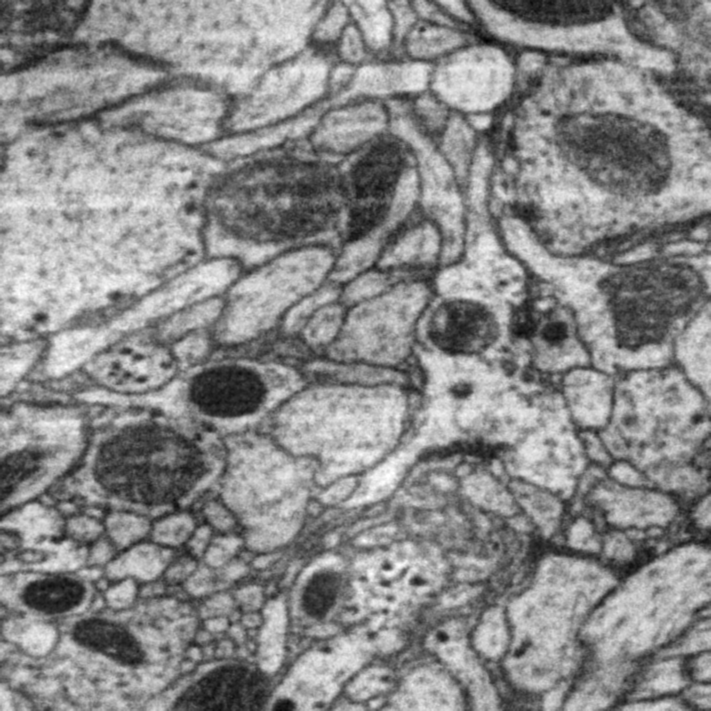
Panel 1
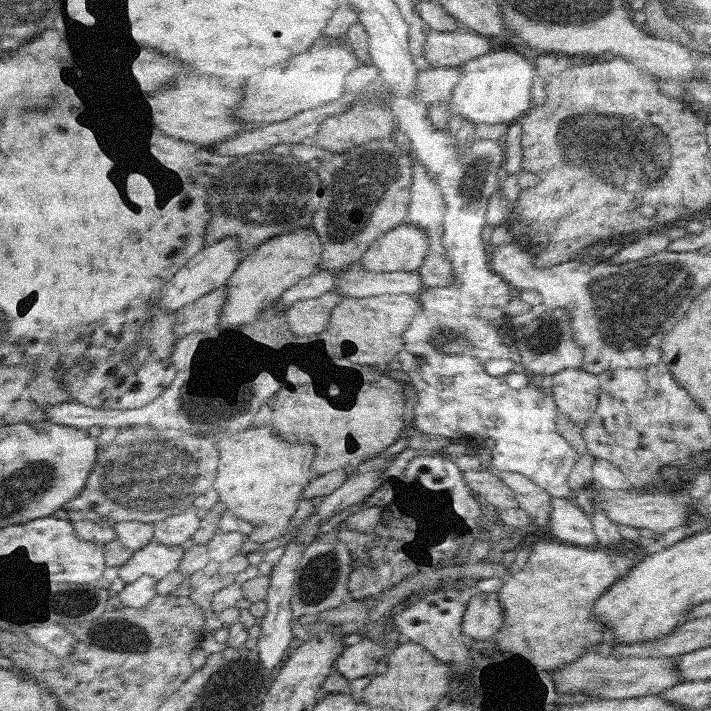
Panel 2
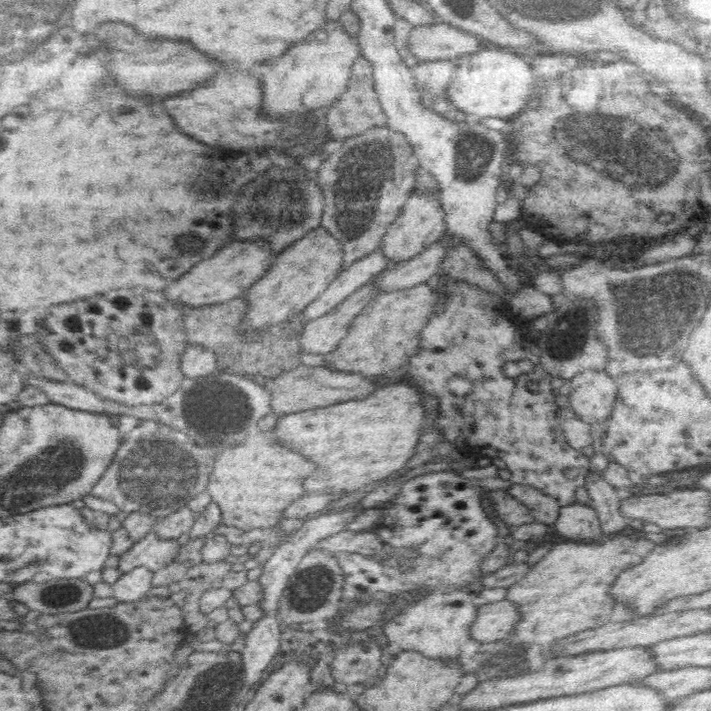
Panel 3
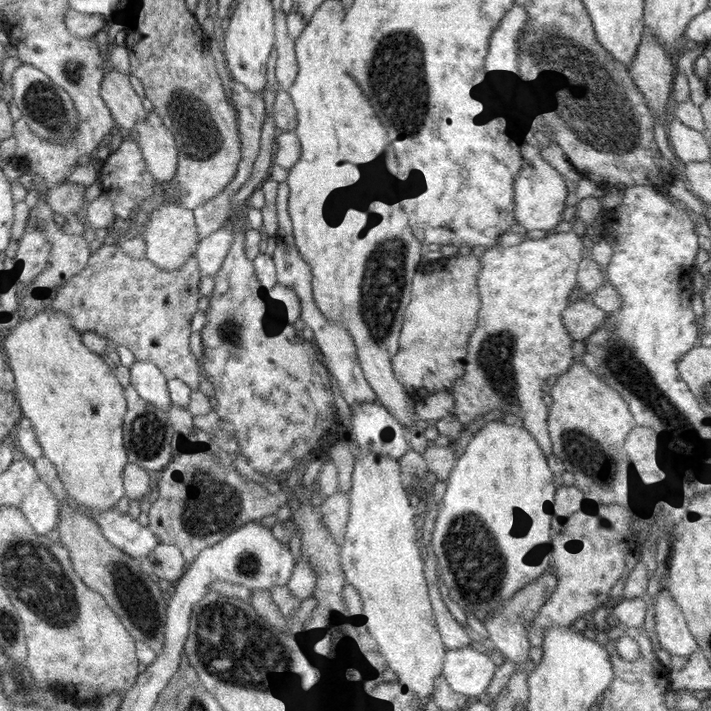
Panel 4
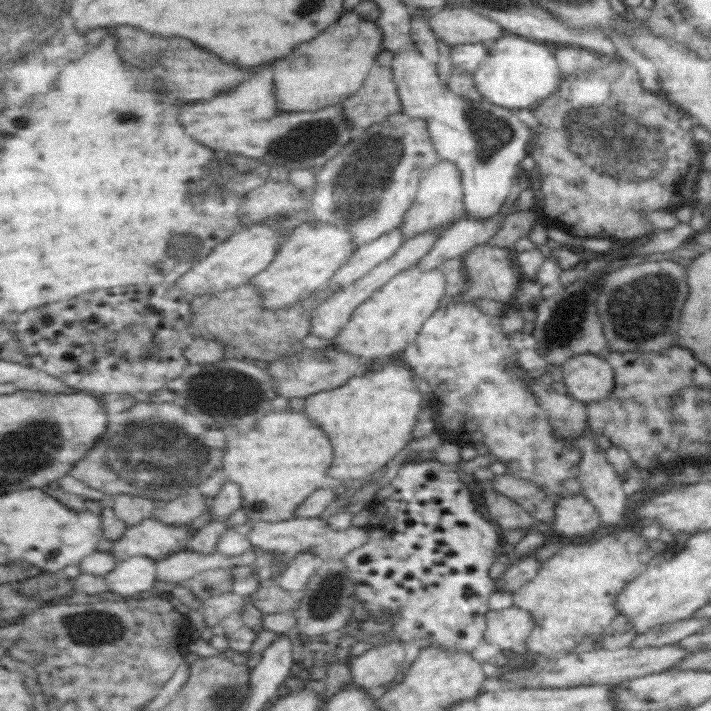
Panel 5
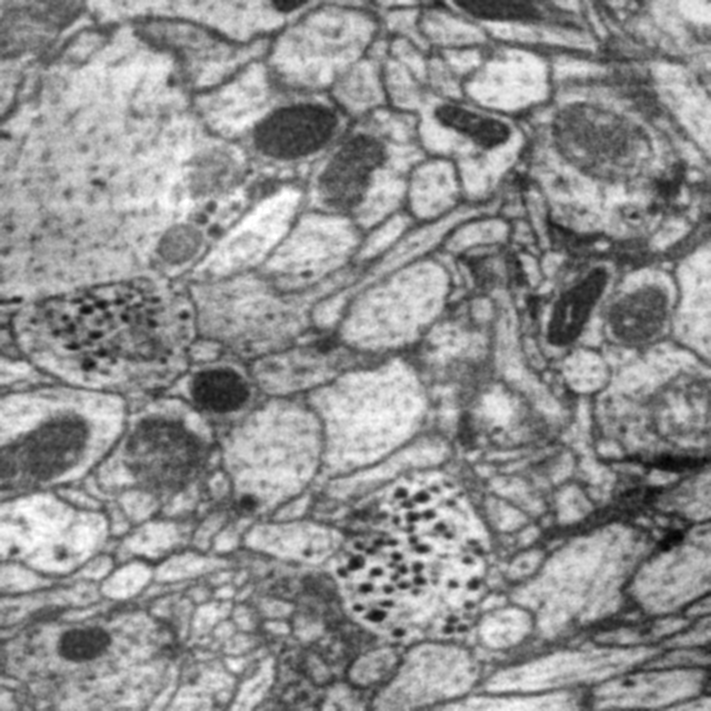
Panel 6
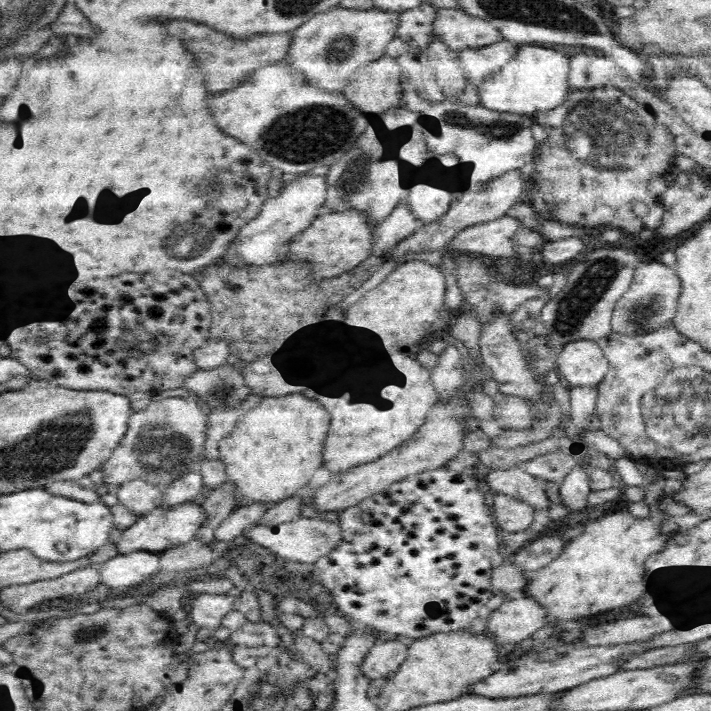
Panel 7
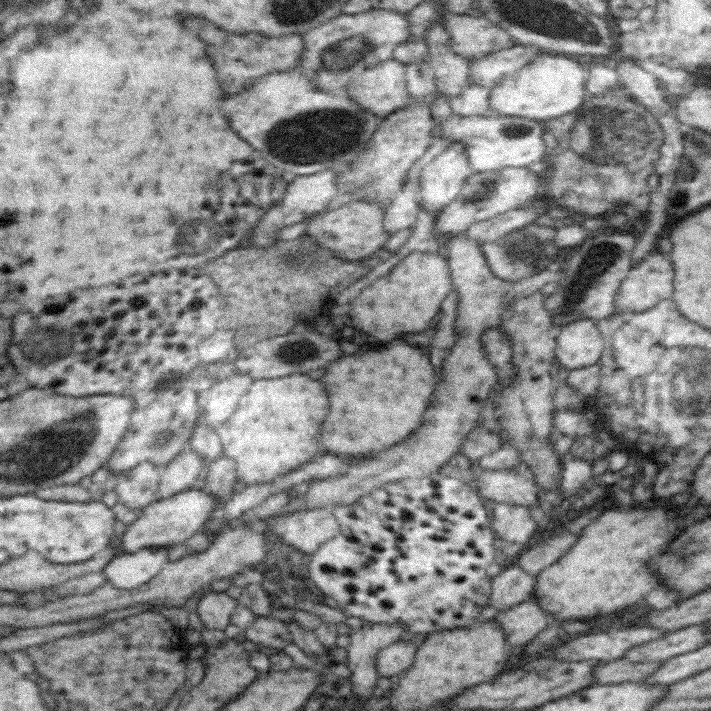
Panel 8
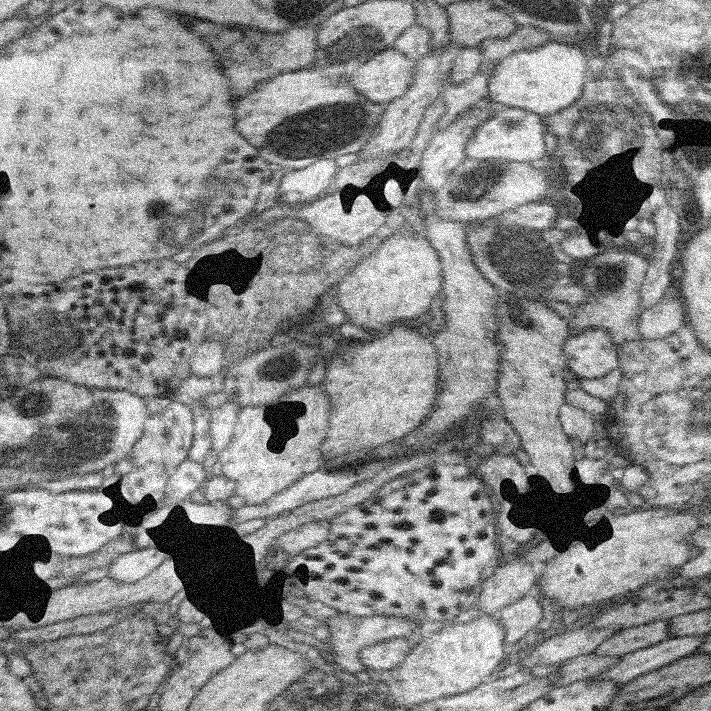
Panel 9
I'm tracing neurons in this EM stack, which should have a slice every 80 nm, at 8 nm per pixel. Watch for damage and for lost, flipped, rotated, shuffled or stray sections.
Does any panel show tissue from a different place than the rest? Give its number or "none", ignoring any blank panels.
4

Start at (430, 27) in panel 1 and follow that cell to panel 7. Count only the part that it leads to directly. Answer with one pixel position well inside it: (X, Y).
(454, 29)

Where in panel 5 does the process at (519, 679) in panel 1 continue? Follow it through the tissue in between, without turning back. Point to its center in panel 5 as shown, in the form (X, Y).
(570, 605)

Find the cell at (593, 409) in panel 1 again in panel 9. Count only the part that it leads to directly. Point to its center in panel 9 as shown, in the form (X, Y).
(592, 357)

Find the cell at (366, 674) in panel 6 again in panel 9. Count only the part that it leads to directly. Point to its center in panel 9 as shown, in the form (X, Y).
(389, 655)

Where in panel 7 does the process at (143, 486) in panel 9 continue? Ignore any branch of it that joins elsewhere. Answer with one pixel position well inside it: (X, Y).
(140, 499)

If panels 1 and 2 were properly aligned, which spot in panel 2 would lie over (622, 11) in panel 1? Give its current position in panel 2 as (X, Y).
(627, 11)

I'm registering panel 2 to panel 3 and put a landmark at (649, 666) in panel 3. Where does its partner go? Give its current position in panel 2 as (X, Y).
(650, 682)

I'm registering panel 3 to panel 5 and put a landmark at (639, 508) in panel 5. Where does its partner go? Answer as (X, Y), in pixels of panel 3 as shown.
(636, 507)

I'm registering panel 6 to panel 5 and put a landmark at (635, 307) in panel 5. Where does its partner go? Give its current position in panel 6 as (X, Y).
(632, 310)

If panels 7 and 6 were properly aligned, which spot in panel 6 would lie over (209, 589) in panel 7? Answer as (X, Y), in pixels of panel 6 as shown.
(205, 596)

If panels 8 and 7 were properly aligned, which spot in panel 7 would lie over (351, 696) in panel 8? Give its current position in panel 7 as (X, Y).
(341, 694)

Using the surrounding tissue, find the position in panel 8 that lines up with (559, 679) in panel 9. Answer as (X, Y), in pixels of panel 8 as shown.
(573, 683)

